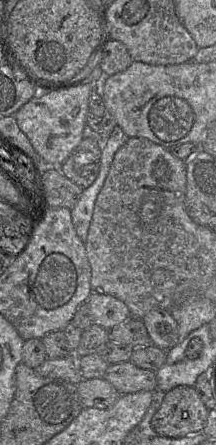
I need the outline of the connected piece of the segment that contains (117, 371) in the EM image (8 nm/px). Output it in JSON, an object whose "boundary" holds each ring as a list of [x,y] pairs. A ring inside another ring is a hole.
{"boundary":[[[130,361],[109,365],[104,379],[120,394],[157,389],[156,372],[139,368]]]}

